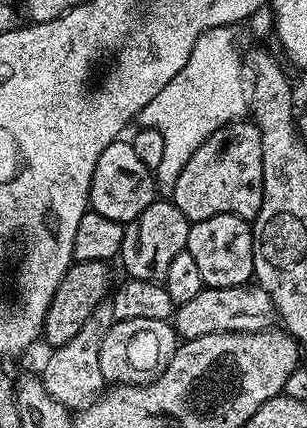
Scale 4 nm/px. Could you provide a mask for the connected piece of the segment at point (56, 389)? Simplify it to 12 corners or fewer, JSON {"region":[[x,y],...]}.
{"region":[[105,299],[69,343],[48,352],[41,380],[66,409],[104,392]]}

